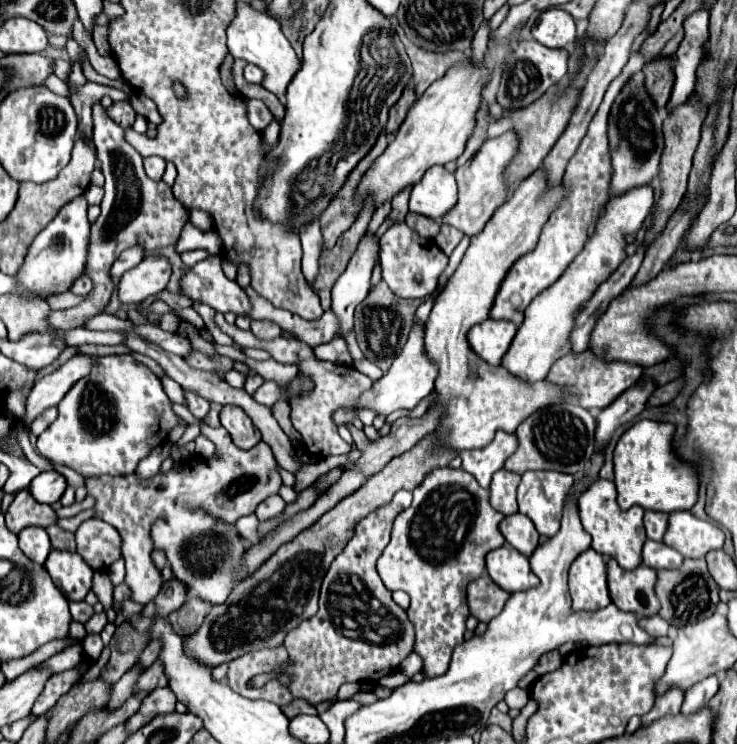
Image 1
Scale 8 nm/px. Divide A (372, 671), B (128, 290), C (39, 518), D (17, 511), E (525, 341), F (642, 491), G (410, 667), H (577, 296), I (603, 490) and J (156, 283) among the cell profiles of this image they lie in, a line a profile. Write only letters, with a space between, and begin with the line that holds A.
A
B J
C D
E H
F
G
I

